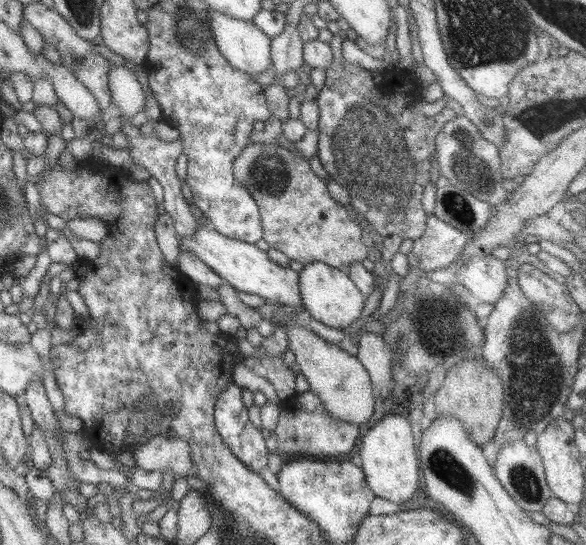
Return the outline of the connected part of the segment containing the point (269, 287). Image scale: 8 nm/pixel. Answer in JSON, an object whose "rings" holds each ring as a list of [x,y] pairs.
{"rings":[[[197,224],[195,231],[190,236],[178,238],[178,246],[185,253],[197,258],[202,264],[209,266],[221,278],[221,281],[227,284],[227,287],[233,288],[239,293],[259,296],[265,303],[279,305],[281,309],[302,307],[298,292],[297,273],[290,270],[289,267],[282,268],[274,264],[266,256],[266,252],[258,250],[254,244],[226,238],[208,226]]]}

